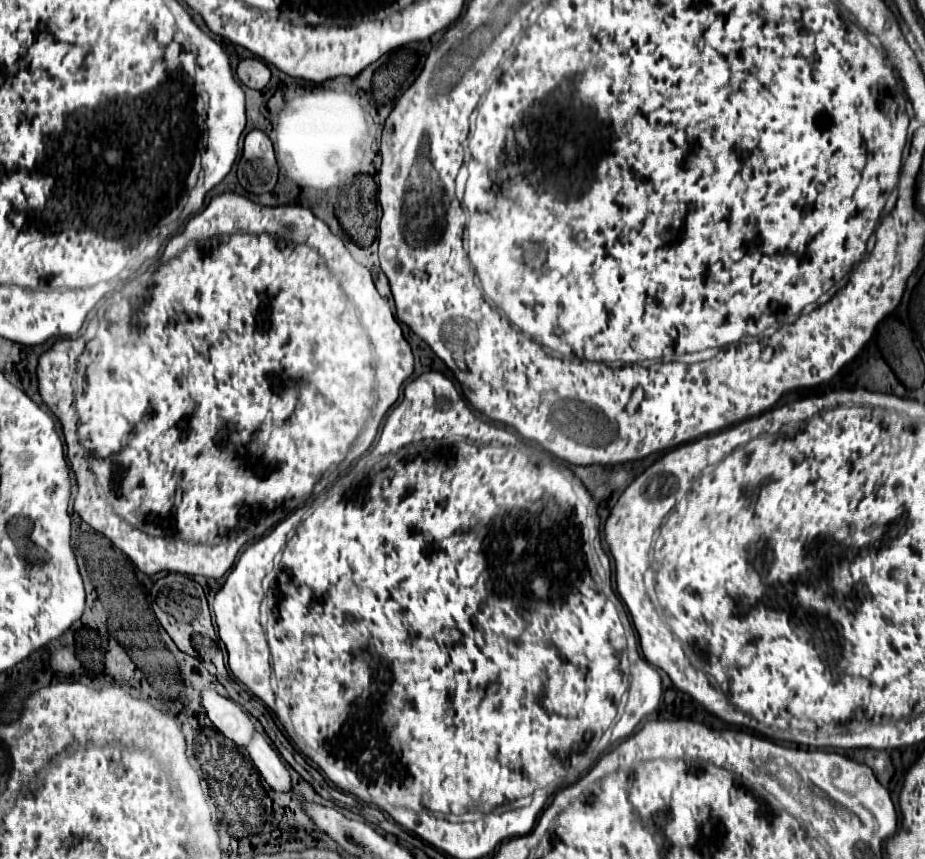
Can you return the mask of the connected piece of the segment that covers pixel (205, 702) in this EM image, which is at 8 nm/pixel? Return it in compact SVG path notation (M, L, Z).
M214 689L200 691L200 699L208 719L224 737L232 739L240 747L244 747L250 741L250 735L254 733L254 725L238 703L222 697Z

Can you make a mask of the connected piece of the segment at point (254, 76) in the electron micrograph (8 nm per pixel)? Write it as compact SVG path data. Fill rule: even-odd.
M244 59L244 61L240 61L236 73L238 73L238 79L244 85L248 85L250 89L264 89L266 83L270 81L270 69L260 59Z

